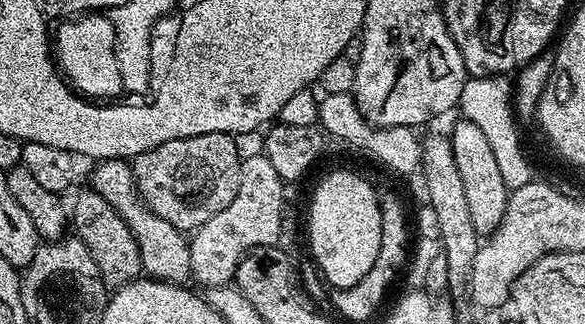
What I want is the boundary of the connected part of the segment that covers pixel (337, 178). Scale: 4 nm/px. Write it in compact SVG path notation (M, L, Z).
M341 168L338 172L329 172L313 188L313 197L309 200L309 248L313 251L313 260L321 267L330 289L350 288L363 279L363 274L375 266L375 257L379 254L381 241L381 201L376 192L357 172L348 172Z

